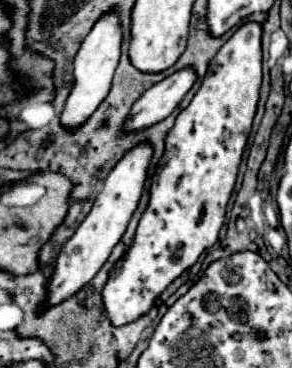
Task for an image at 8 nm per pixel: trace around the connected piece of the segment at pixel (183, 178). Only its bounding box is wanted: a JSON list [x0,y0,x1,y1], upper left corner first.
[102,23,262,327]

